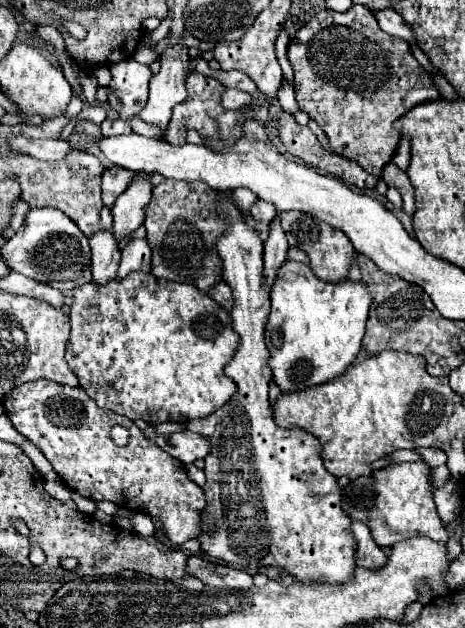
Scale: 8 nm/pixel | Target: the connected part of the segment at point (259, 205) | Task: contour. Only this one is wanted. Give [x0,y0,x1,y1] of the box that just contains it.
[249,200,277,226]

